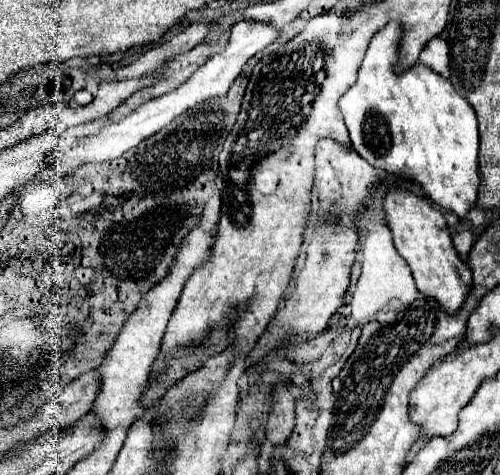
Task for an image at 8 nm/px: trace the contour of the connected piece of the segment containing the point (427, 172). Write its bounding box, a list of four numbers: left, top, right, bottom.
[340,22,480,220]

